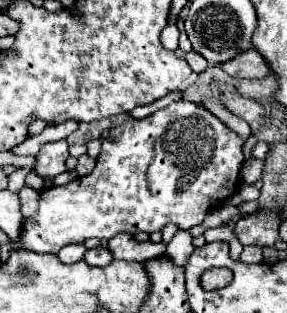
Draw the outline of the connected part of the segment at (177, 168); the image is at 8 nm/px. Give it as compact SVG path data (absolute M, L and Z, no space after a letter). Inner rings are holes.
M188 101L170 103L144 119L130 119L124 125L112 127L110 139L102 141L102 151L90 175L74 179L66 187L46 187L40 191L38 211L24 219L16 247L36 253L58 253L64 245L84 243L88 237L108 241L122 231L130 235L136 235L138 231L162 231L166 223L176 223L180 229L200 225L214 205L224 203L226 197L232 197L238 191L238 175L244 161L242 145L244 141L208 109ZM204 147L210 147L210 153L200 161ZM190 159L196 159L198 163L190 165Z

